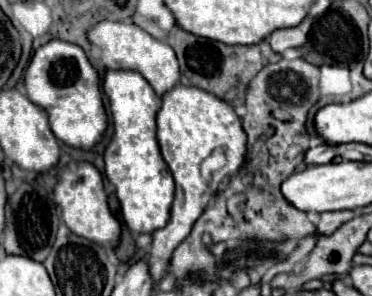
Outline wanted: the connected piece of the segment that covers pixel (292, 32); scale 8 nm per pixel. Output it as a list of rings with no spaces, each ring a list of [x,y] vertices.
[[[306,16],[302,20],[302,24],[294,26],[294,28],[280,28],[280,30],[274,30],[270,36],[268,36],[268,42],[272,46],[274,52],[284,52],[286,48],[300,48],[304,42],[306,42],[306,36],[308,36],[308,30],[312,26],[312,16]]]

